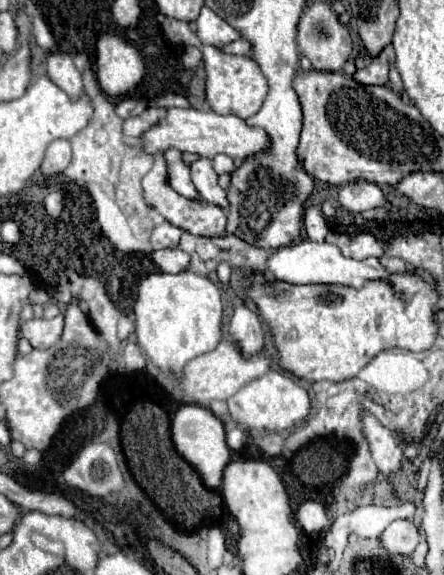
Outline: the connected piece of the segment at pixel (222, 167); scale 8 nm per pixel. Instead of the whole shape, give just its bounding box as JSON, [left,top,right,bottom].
[213,154,233,174]

